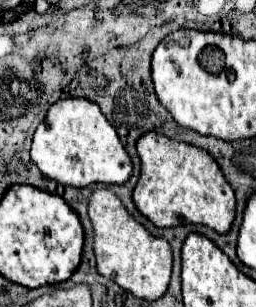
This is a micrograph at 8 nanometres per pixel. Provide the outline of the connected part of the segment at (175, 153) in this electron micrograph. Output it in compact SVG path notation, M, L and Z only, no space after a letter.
M145 133L137 143L137 151L141 157L141 177L133 191L133 201L155 227L199 223L219 235L231 229L237 205L235 193L207 151L159 133Z

